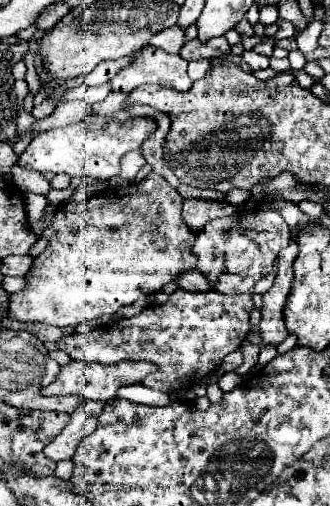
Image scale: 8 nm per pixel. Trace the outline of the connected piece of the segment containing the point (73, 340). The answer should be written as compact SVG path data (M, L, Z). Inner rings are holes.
M178 289L166 303L149 305L134 318L124 318L114 326L100 326L88 334L76 332L64 336L58 342L58 348L70 354L74 360L82 362L152 362L158 366L158 370L141 383L172 394L172 390L202 382L210 372L220 368L224 356L244 342L250 330L248 314L252 308L254 302L250 294L225 295L213 291L197 293ZM158 308L170 312L158 312Z

